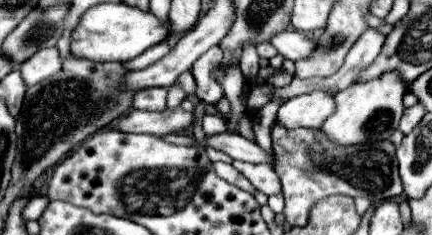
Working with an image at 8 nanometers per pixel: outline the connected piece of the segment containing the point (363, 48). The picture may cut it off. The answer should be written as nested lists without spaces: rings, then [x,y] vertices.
[[[367,28],[361,38],[353,44],[353,48],[349,50],[345,64],[329,78],[307,78],[307,80],[299,80],[293,78],[293,82],[285,88],[273,88],[271,90],[271,100],[289,100],[301,94],[311,94],[315,90],[321,90],[329,96],[335,96],[337,92],[341,92],[343,88],[347,88],[349,84],[353,84],[353,78],[357,78],[359,70],[369,66],[369,62],[373,62],[377,58],[377,54],[381,52],[381,46],[385,42],[385,36],[379,34],[373,28]]]

